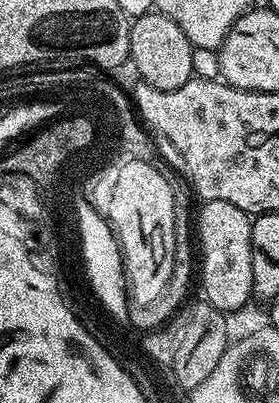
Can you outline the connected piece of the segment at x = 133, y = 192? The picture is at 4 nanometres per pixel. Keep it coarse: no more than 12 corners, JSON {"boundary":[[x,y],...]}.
{"boundary":[[150,161],[106,169],[85,196],[116,235],[126,292],[173,275],[173,201]]}

